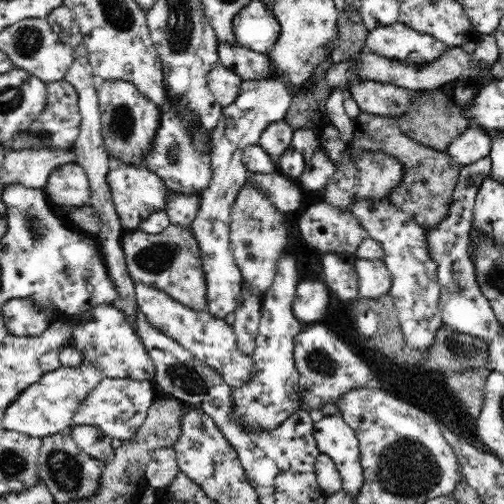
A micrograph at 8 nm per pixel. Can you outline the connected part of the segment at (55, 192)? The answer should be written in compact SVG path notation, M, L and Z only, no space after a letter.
M76 162L60 165L47 178L42 190L52 205L82 207L91 198L86 171Z

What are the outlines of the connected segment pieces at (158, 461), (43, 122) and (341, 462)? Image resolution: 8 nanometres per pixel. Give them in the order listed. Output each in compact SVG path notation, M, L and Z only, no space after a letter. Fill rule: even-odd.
M173 447L159 448L144 466L143 482L159 491L167 487L179 471Z
M66 79L47 82L47 97L44 110L36 120L32 121L27 131L16 135L8 141L3 150L40 150L40 148L59 148L71 150L75 148L75 142L79 135L81 116L78 108L78 91Z
M317 416L314 420L314 438L318 452L334 459L343 480L343 490L352 499L361 494L364 484L358 437L344 417Z

